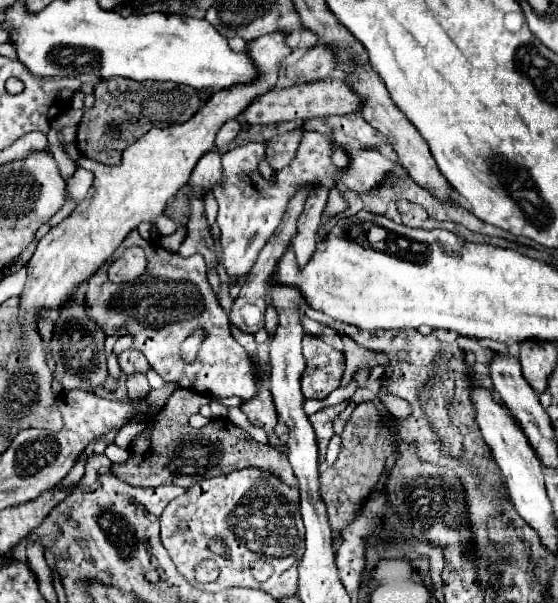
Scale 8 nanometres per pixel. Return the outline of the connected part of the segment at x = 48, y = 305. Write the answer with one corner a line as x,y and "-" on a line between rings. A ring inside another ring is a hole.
281,32
261,36
249,46
249,54
259,70
259,78
253,84
239,84
215,92
215,96
211,96
207,104
203,104
185,124
151,128
123,152
123,162
119,166
97,164
93,160
85,160
85,156
77,158
81,168
87,168
95,174
93,186
73,214
39,240
37,250
27,266
27,284
21,296
21,316
27,312
39,314
43,310
57,314
77,286
91,278
97,268
119,248
125,236
141,222
157,224
161,236
169,236
177,230
177,224
165,218
165,206
189,182
191,170
199,158
213,150
219,128
227,120
237,118
249,106
253,96
261,96
261,92
267,92
277,84
281,60
291,52
291,48
285,44
285,34

